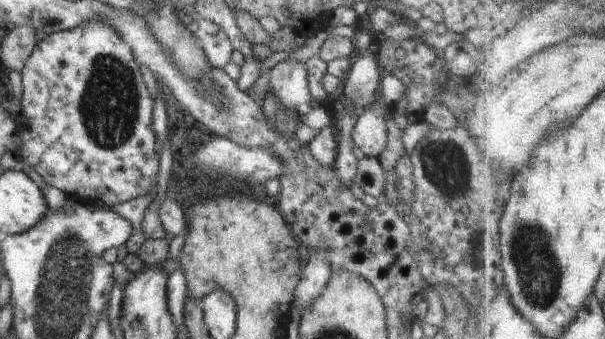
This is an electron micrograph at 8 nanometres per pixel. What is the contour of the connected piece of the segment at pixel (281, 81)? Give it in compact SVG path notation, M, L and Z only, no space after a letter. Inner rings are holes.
M294 60L281 61L270 70L270 90L276 102L286 110L303 112L313 103L305 64Z

